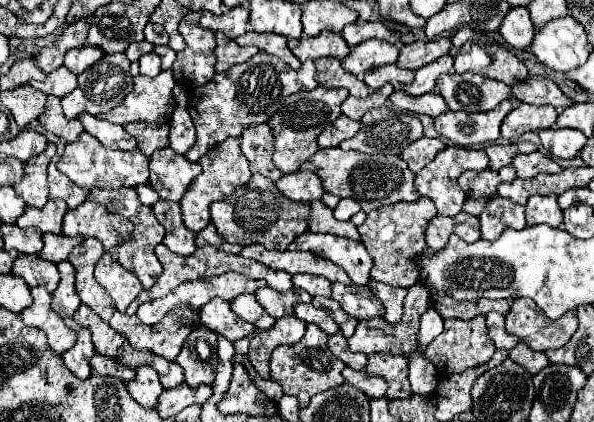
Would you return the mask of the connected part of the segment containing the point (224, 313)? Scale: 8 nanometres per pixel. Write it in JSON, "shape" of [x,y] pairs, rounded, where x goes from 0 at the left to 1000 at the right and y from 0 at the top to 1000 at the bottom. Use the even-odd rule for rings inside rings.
{"shape":[[[367,704],[350,713],[337,737],[340,737],[340,765],[350,780],[377,794],[387,808],[401,808],[401,803],[421,799],[431,784],[428,770],[421,770],[418,761],[407,761],[387,732],[387,718],[380,718],[380,713],[367,709]]]}

